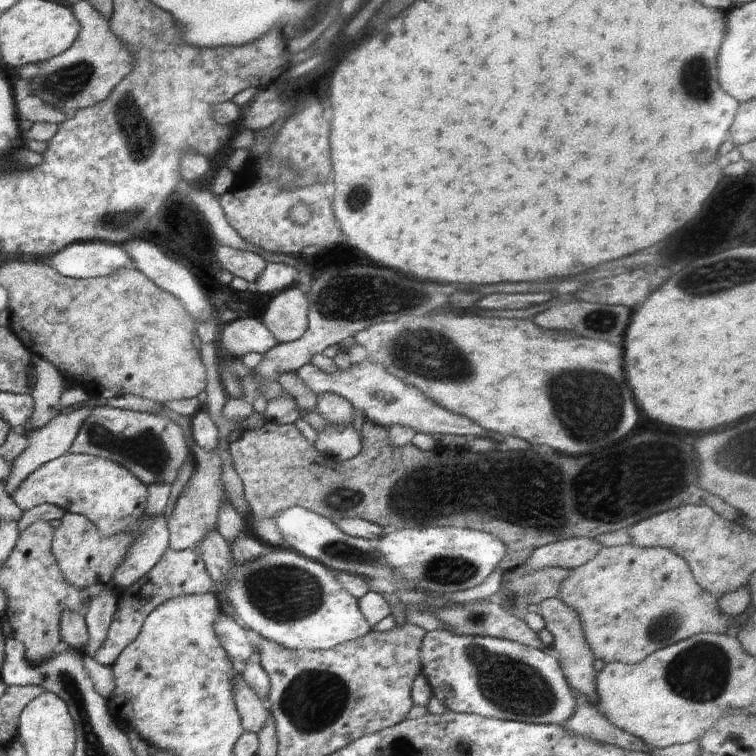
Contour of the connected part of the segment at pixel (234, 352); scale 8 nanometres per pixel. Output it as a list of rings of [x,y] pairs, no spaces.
[[[252,317],[240,318],[226,324],[218,338],[231,359],[241,359],[249,353],[264,355],[280,344],[266,329],[262,320]]]

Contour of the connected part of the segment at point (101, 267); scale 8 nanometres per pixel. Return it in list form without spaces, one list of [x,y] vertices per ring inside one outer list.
[[[76,242],[57,254],[44,257],[40,262],[64,277],[74,279],[110,276],[126,266],[133,266],[132,256],[122,245],[110,242]]]

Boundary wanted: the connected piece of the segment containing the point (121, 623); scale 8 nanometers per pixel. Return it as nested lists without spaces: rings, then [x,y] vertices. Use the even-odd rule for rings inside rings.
[[[168,546],[168,550],[158,560],[158,564],[152,570],[148,570],[148,574],[144,574],[138,582],[134,582],[132,586],[128,586],[124,590],[124,595],[118,602],[114,620],[108,628],[106,642],[102,644],[102,648],[94,654],[92,659],[100,662],[102,666],[114,665],[118,656],[124,652],[124,648],[127,648],[130,642],[134,642],[138,638],[146,618],[154,608],[157,608],[166,600],[170,600],[170,598],[176,598],[176,596],[213,593],[215,590],[214,580],[206,571],[205,563],[196,554],[195,550],[176,551]]]

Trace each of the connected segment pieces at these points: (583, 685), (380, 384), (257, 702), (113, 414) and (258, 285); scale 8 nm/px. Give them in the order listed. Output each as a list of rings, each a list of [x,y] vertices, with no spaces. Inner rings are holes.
[[[549,597],[548,600],[544,600],[537,607],[538,614],[544,620],[545,629],[554,637],[552,647],[554,650],[558,650],[560,660],[564,662],[563,674],[569,686],[574,692],[586,696],[592,704],[598,706],[599,698],[596,696],[596,688],[594,688],[596,673],[593,668],[593,663],[595,662],[595,658],[588,644],[586,644],[586,640],[584,640],[584,632],[582,632],[582,624],[580,624],[578,614],[570,606],[562,604],[556,597]]]
[[[368,358],[358,364],[350,366],[338,367],[336,372],[326,374],[310,363],[303,365],[296,370],[296,376],[308,386],[308,390],[316,396],[324,396],[324,394],[336,394],[348,400],[356,410],[361,410],[366,420],[370,420],[372,424],[384,426],[384,428],[392,428],[396,424],[400,426],[408,426],[414,432],[420,434],[431,434],[439,437],[441,435],[458,435],[473,437],[489,437],[494,440],[497,445],[510,452],[526,451],[531,448],[522,438],[516,438],[512,434],[508,436],[498,436],[488,432],[484,427],[478,426],[476,422],[442,408],[440,404],[436,404],[434,400],[430,400],[428,396],[424,396],[418,388],[406,384],[404,380],[396,378],[392,372],[388,372],[382,364],[378,362],[370,362]]]
[[[238,674],[234,678],[232,698],[234,698],[243,730],[245,732],[252,732],[257,736],[258,730],[268,720],[268,710],[266,710],[263,700],[258,697],[258,694]]]
[[[103,401],[94,404],[92,408],[94,410],[70,446],[70,454],[98,456],[116,462],[146,486],[154,482],[164,482],[172,486],[181,466],[192,460],[192,452],[186,444],[187,437],[183,428],[171,418],[110,408]]]
[[[268,263],[258,276],[256,282],[252,284],[252,289],[257,293],[275,295],[290,286],[294,286],[298,279],[298,270],[286,264]]]

